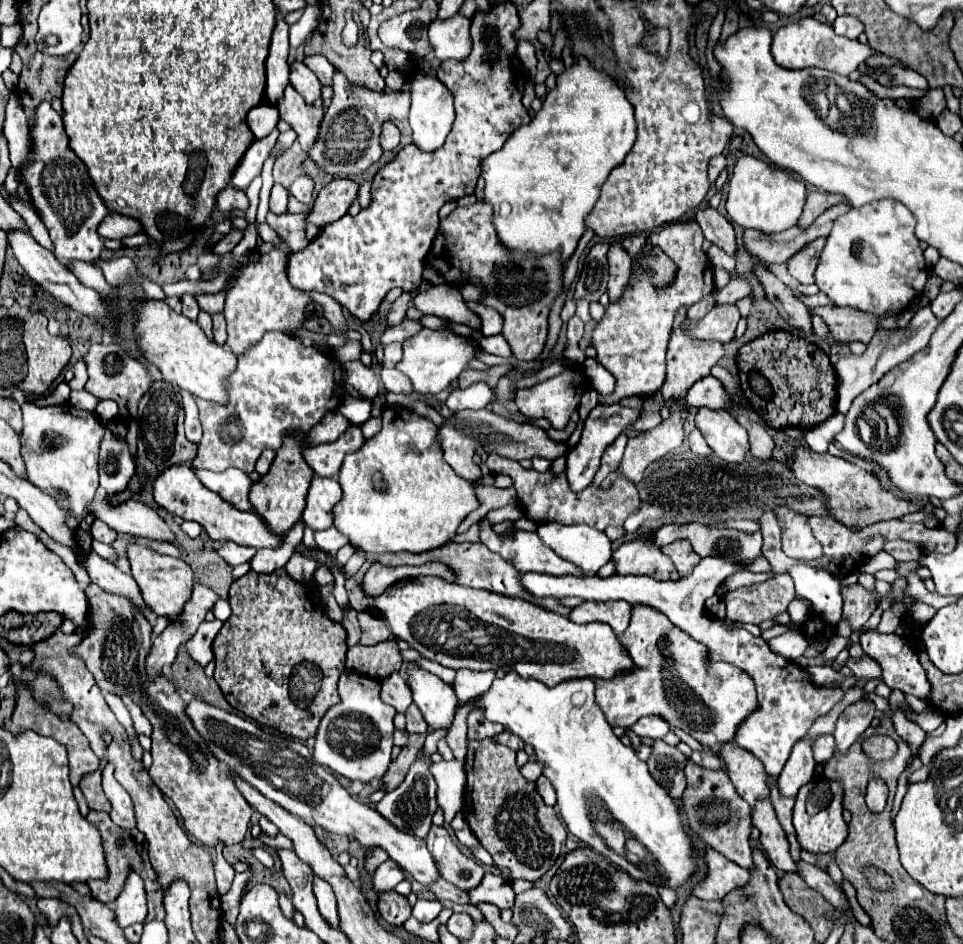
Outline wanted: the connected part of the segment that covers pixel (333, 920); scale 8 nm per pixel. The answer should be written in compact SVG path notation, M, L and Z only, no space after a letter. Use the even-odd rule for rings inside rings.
M315 877L313 881L313 891L317 897L317 907L321 917L331 925L331 927L339 927L339 915L337 915L337 901L335 895L331 891L331 885L319 877Z

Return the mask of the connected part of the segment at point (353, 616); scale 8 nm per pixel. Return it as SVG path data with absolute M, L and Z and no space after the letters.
M349 609L345 611L345 621L343 621L343 627L347 629L347 645L353 647L359 643L361 639L361 627L359 627L359 621L357 621L357 611L355 609Z

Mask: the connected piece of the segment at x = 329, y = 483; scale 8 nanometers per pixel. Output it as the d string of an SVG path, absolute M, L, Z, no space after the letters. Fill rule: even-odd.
M329 477L313 479L307 495L303 521L313 531L323 531L333 525L333 507L341 501L341 485Z

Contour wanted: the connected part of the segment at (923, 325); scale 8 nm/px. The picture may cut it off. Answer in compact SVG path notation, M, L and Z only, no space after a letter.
M925 305L925 307L921 307L915 313L915 317L911 319L911 323L909 323L909 327L905 331L887 331L887 329L879 327L877 333L875 333L875 337L871 339L871 343L867 345L867 351L863 355L841 357L835 363L835 371L841 371L841 373L837 373L837 405L835 405L835 411L845 415L857 395L861 395L865 389L869 389L879 377L883 377L895 365L899 365L899 363L907 361L909 357L913 357L915 353L923 351L929 345L929 339L931 339L933 331L935 331L935 327L939 323L941 321L935 319L931 307Z

